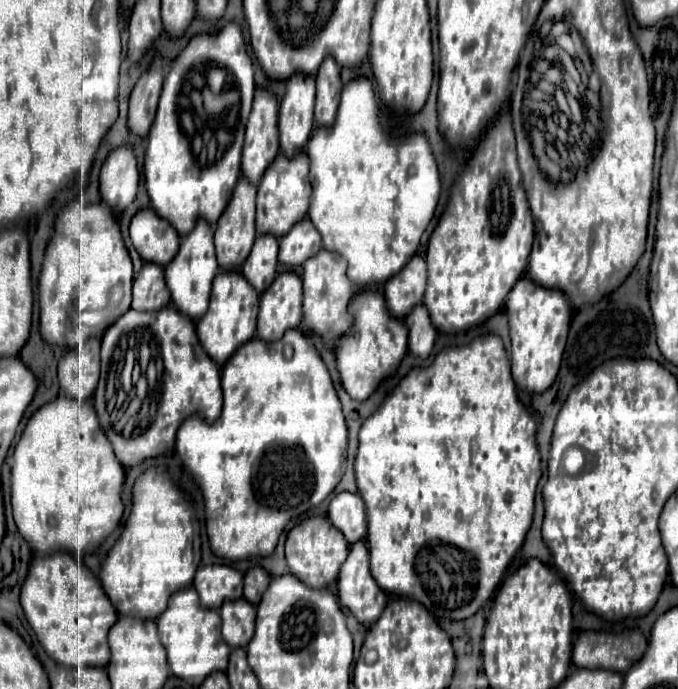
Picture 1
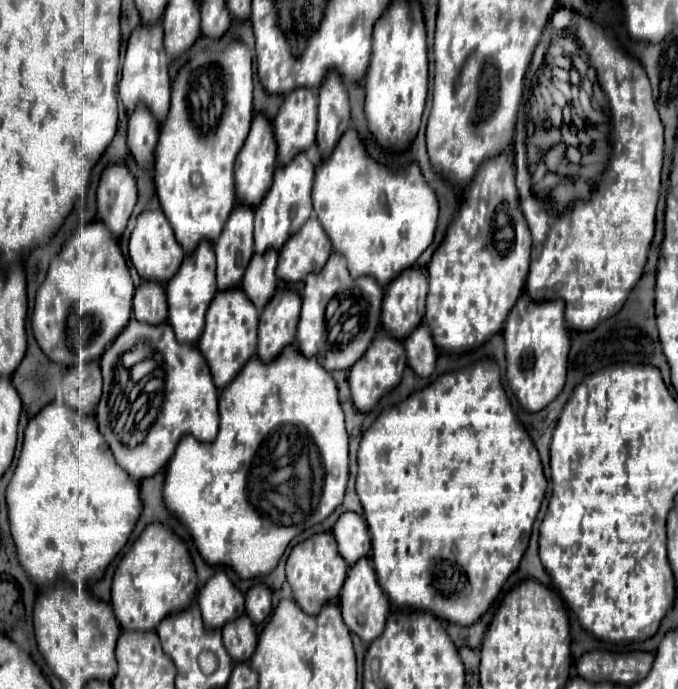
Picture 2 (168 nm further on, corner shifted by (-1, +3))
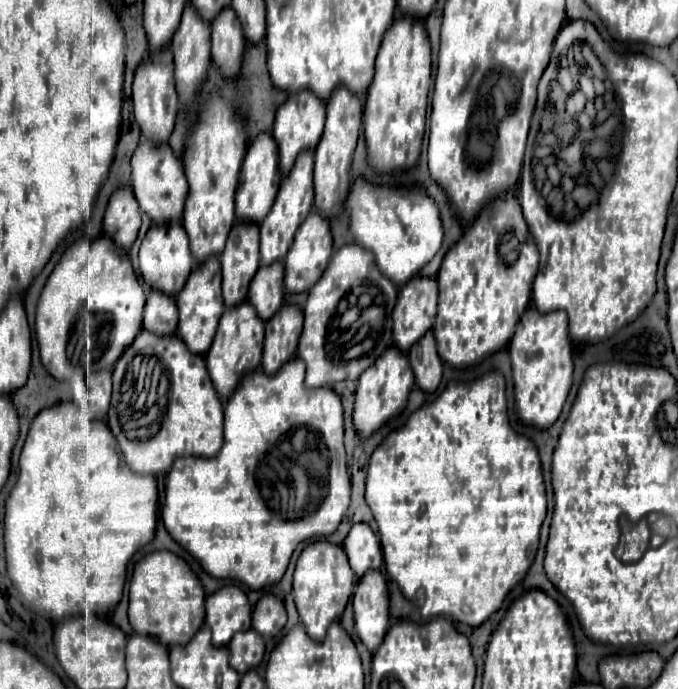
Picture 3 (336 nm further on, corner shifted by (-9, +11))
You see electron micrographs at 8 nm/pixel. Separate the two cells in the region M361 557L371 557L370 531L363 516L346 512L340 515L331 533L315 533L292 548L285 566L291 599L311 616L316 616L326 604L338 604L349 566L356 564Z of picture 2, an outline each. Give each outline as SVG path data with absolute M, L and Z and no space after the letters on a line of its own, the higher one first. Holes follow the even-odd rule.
M355 512L340 515L331 533L340 556L348 566L356 564L361 557L371 557L370 531L363 516Z
M315 533L296 544L288 556L285 568L286 580L292 594L291 599L306 614L316 616L326 604L339 603L339 594L346 581L349 566L340 556L332 533Z

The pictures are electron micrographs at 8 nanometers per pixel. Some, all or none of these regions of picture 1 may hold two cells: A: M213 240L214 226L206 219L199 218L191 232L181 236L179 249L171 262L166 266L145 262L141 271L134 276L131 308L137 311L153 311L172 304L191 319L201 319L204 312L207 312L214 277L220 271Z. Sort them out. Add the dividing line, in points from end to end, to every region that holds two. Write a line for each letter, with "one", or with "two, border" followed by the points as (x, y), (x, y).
A: two, border (164, 266), (163, 277), (172, 303)

